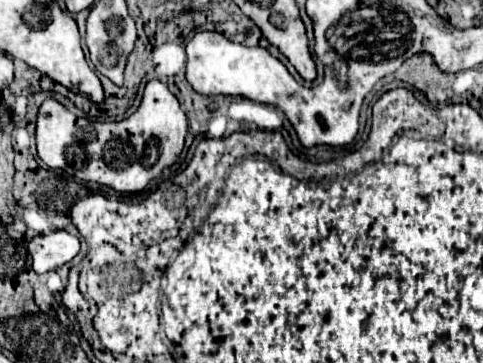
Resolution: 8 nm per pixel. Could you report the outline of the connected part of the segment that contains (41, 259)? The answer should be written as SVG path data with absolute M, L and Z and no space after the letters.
M53 231L31 239L29 253L35 273L47 273L71 261L79 253L79 239L67 231Z

